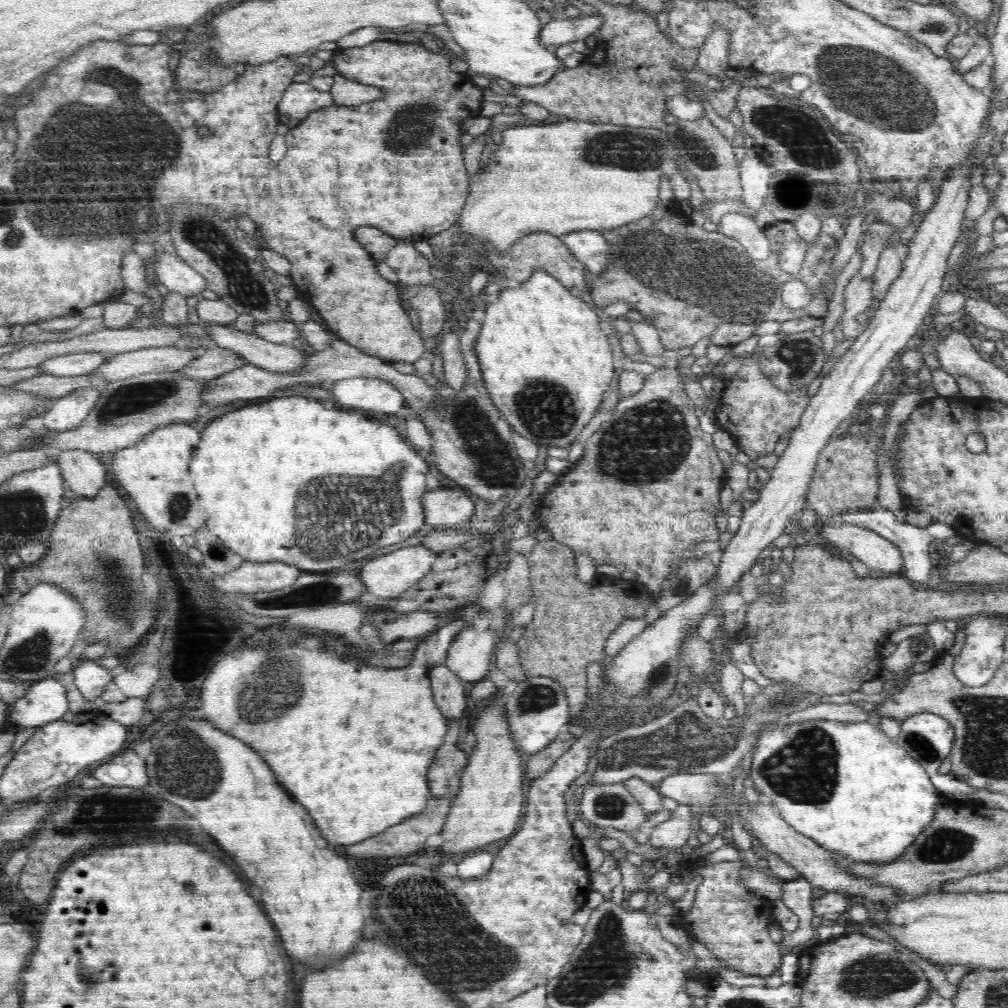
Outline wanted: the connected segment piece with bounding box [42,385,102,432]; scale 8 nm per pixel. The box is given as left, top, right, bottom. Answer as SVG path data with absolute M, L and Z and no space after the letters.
M89 386L76 389L60 397L42 414L42 420L48 430L64 431L78 428L82 420L96 407L102 388Z

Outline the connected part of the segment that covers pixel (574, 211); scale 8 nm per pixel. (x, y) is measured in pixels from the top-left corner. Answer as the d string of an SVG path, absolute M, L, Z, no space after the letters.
M566 119L545 125L514 126L502 133L502 143L491 154L488 165L469 181L468 198L457 221L460 232L478 239L485 248L486 244L493 244L506 252L530 232L563 235L580 230L612 230L642 221L656 208L662 174L670 176L676 198L690 198L690 188L678 174L677 150L663 129Z

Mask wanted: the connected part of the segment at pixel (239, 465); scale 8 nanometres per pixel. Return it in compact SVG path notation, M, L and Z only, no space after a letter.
M289 396L288 398L266 398L266 404L246 405L235 411L228 412L208 423L208 428L202 432L202 442L198 442L198 450L193 450L189 462L189 472L194 474L194 482L198 488L198 496L202 498L205 509L205 525L210 532L220 537L220 540L232 551L238 553L243 560L250 562L285 562L303 572L328 572L332 568L345 568L345 565L366 558L380 548L392 546L410 538L425 524L423 498L426 492L426 474L428 463L423 459L417 448L408 446L407 440L396 432L396 429L368 420L358 412L344 410L326 410L322 402L312 400L312 397Z

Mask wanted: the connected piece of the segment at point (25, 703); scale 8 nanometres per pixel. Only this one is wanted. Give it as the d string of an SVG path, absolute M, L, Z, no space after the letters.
M46 677L33 683L29 692L9 706L6 714L15 732L42 726L63 718L70 711L66 684Z

